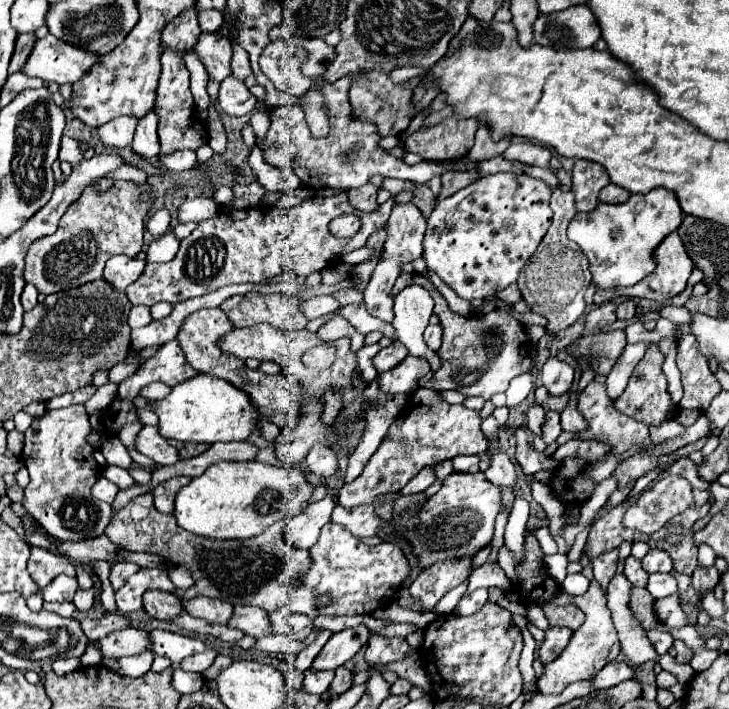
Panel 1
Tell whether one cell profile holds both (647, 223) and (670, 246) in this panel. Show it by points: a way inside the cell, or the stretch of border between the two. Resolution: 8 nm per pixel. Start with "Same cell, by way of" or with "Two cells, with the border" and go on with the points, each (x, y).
Two cells, with the border (613, 290), (614, 288), (629, 288), (642, 281), (648, 274), (651, 274), (656, 267), (655, 260), (652, 258), (653, 251), (667, 235), (676, 232)

